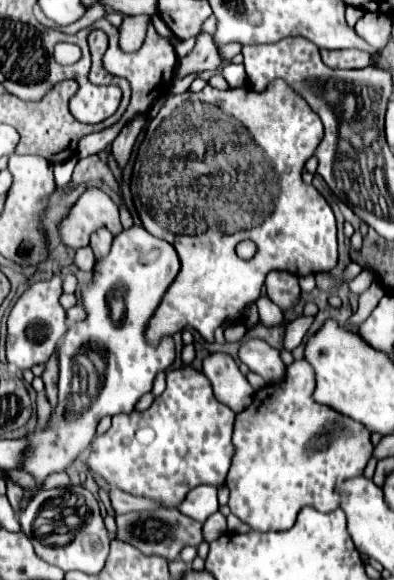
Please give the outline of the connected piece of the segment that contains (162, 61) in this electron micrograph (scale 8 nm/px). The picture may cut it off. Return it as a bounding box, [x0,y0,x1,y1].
[97,18,177,122]

